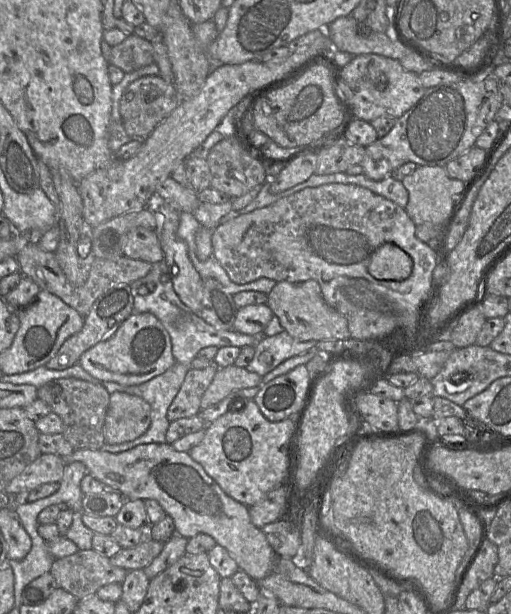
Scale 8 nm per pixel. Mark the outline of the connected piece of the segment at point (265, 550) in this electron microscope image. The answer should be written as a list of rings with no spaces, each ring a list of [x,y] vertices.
[[[149,443],[119,453],[81,449],[61,458],[64,467],[72,462],[83,463],[88,474],[98,481],[119,490],[125,500],[156,500],[165,513],[173,519],[177,534],[187,539],[198,534],[211,536],[218,545],[228,551],[239,569],[243,570],[256,582],[272,572],[278,556],[268,543],[263,531],[251,522],[249,508],[229,497],[205,472],[203,467],[191,458],[188,452],[179,452],[169,443]]]

